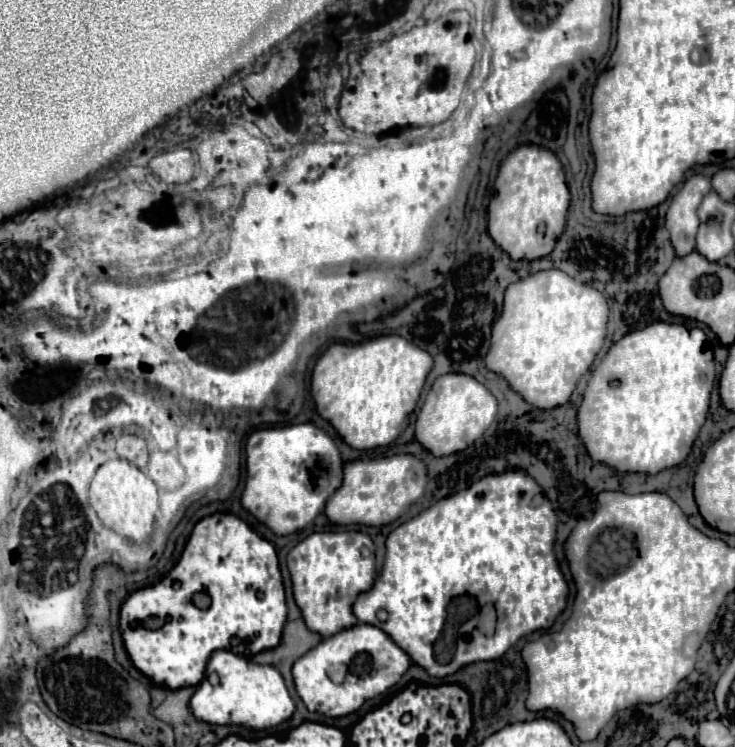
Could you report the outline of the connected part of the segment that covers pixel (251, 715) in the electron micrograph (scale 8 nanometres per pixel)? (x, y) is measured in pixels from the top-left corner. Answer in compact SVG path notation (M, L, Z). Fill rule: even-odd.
M216 651L208 661L204 681L190 699L190 709L200 721L212 725L244 725L262 731L290 719L296 705L286 689L284 677L274 665L260 665L232 651ZM212 673L218 673L220 677L216 685L208 681L208 675Z

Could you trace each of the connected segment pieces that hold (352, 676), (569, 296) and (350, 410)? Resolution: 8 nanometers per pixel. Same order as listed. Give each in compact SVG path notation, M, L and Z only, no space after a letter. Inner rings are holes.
M358 623L312 647L294 663L292 675L296 691L306 703L308 711L316 711L326 717L344 717L360 709L364 701L396 685L410 665L410 655L404 653L382 629ZM330 673L334 673L334 679Z
M548 269L528 275L506 289L504 311L492 327L492 347L486 355L486 367L502 375L514 391L518 391L530 405L538 409L554 409L564 405L578 379L590 369L596 353L606 337L608 303L600 291L588 283L580 283L560 269Z
M384 335L358 345L334 343L322 353L322 357L314 365L312 395L318 413L336 427L336 431L350 447L360 451L372 449L392 443L406 429L408 413L414 411L430 369L432 357L428 355L428 351L420 351L420 347L408 343L400 335Z

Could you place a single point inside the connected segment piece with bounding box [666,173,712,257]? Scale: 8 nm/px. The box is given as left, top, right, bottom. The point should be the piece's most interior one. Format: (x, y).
(681, 220)

